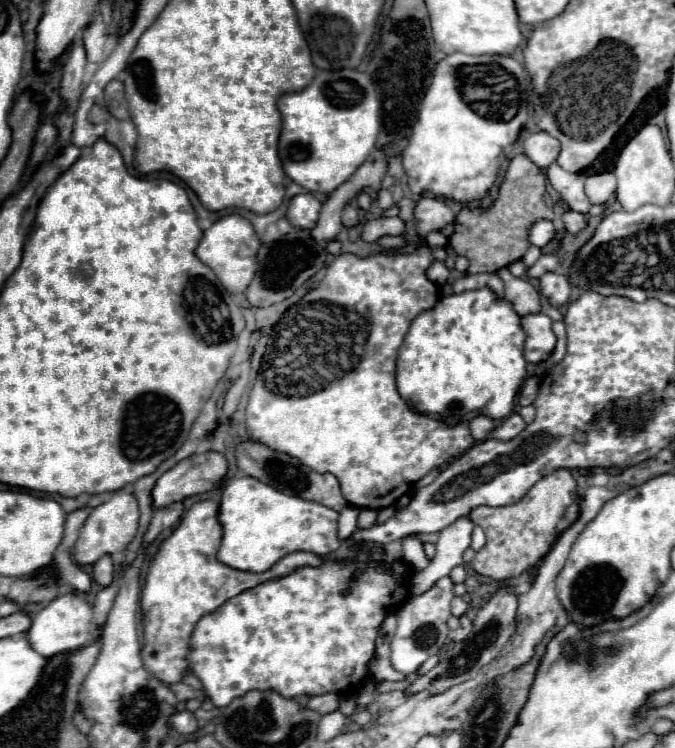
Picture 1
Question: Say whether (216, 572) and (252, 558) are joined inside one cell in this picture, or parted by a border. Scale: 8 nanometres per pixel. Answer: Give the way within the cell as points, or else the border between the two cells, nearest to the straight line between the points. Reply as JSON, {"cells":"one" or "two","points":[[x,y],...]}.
{"cells":"two","points":[[223,528],[223,539],[217,552],[217,558],[231,568],[261,573],[269,570],[273,564],[279,562],[287,554],[292,553]]}

